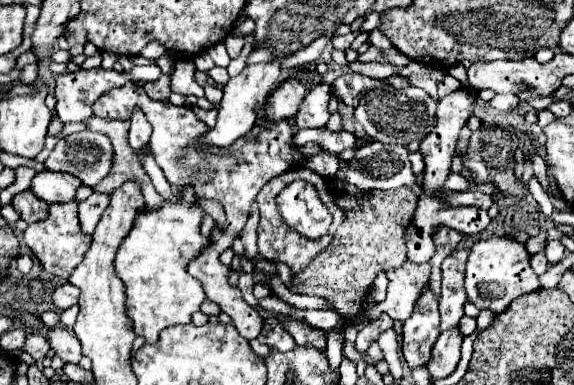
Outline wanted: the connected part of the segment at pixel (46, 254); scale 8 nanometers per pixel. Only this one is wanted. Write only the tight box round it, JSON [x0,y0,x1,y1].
[24,202,92,278]

